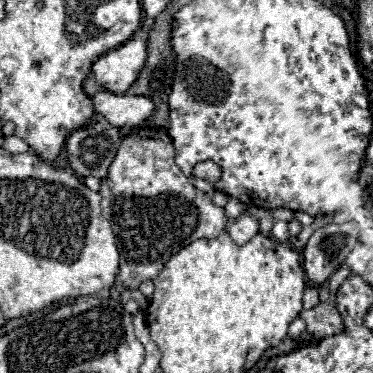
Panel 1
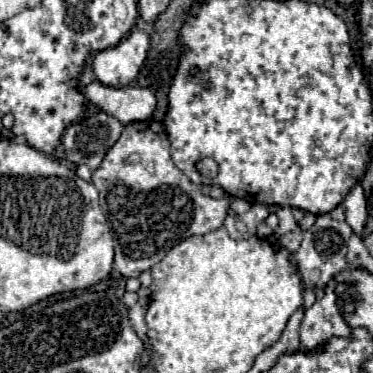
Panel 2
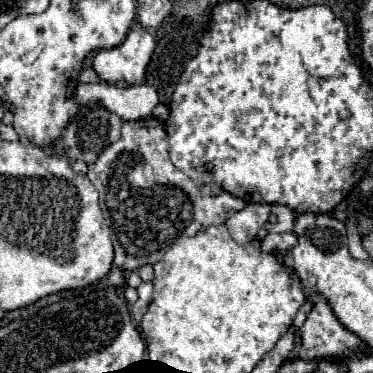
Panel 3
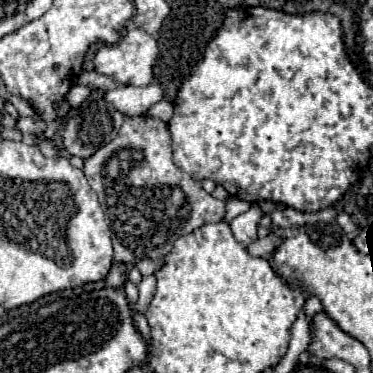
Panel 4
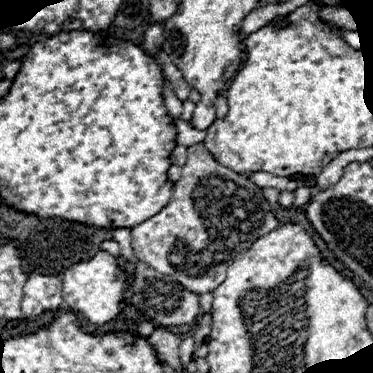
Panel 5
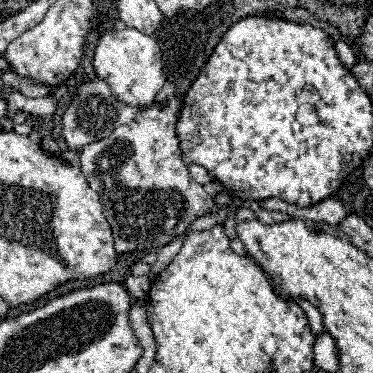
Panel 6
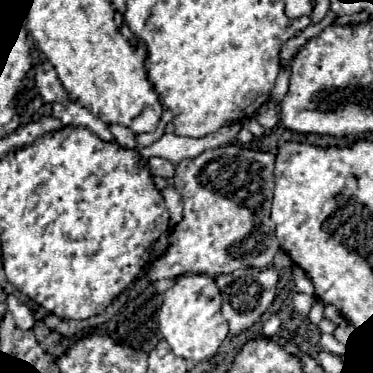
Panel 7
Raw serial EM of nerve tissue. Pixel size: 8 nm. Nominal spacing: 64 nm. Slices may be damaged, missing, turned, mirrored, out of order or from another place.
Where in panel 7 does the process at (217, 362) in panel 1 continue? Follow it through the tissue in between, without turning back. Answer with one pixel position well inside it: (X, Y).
(214, 36)

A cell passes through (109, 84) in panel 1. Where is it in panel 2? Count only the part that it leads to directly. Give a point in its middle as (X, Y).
(119, 66)

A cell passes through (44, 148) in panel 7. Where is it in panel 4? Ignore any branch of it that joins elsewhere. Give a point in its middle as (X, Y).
(275, 112)

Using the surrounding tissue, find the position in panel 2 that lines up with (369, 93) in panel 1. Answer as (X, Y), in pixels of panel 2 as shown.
(372, 97)

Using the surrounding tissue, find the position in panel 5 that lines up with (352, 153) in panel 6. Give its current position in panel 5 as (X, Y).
(91, 48)

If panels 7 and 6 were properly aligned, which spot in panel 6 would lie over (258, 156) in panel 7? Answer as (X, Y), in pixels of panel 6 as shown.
(132, 242)

